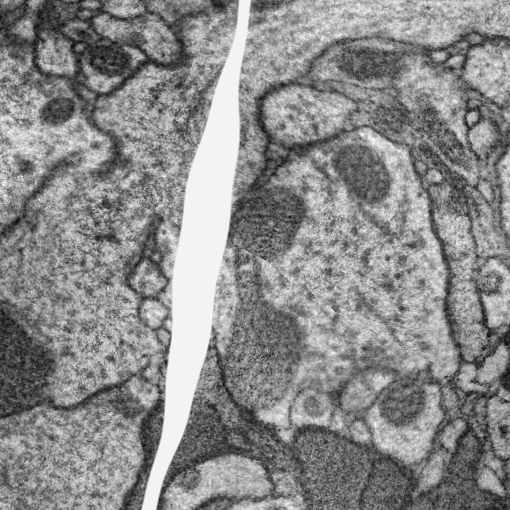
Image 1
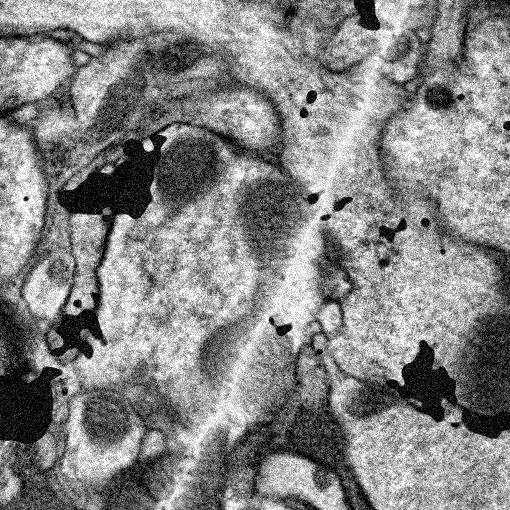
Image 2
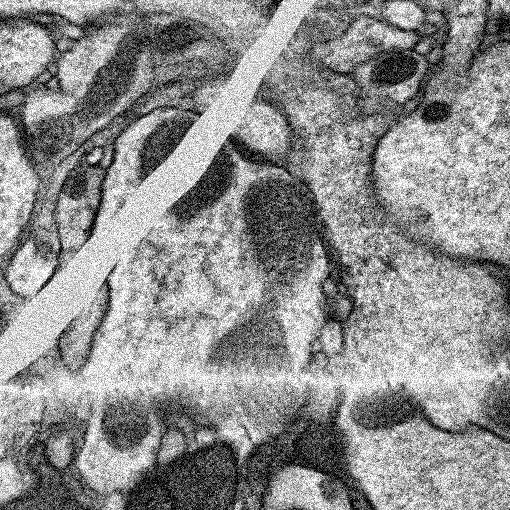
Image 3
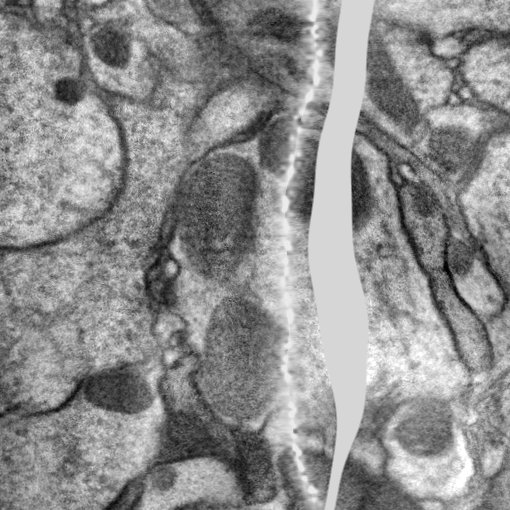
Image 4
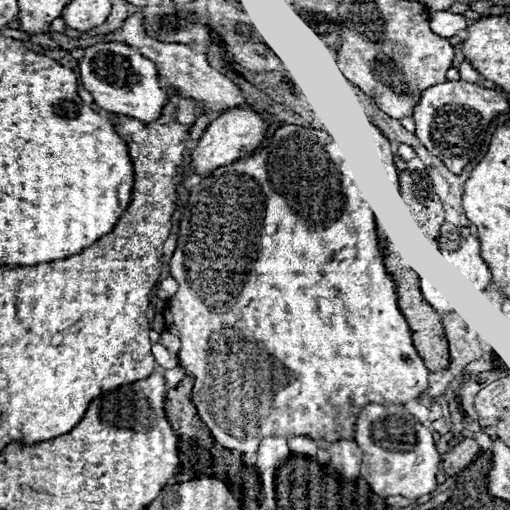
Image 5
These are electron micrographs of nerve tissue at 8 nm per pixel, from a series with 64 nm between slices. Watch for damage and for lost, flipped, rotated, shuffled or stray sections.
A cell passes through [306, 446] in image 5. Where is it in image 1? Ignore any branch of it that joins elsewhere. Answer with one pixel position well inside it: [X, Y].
[339, 420]

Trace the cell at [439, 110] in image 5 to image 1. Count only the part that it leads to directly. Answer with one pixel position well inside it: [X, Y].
[482, 139]

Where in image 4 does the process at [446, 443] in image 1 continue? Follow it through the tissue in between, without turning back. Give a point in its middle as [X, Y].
[490, 463]

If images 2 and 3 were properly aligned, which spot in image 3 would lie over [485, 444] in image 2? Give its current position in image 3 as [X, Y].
[502, 463]

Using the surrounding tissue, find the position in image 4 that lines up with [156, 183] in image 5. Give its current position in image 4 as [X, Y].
[148, 168]

